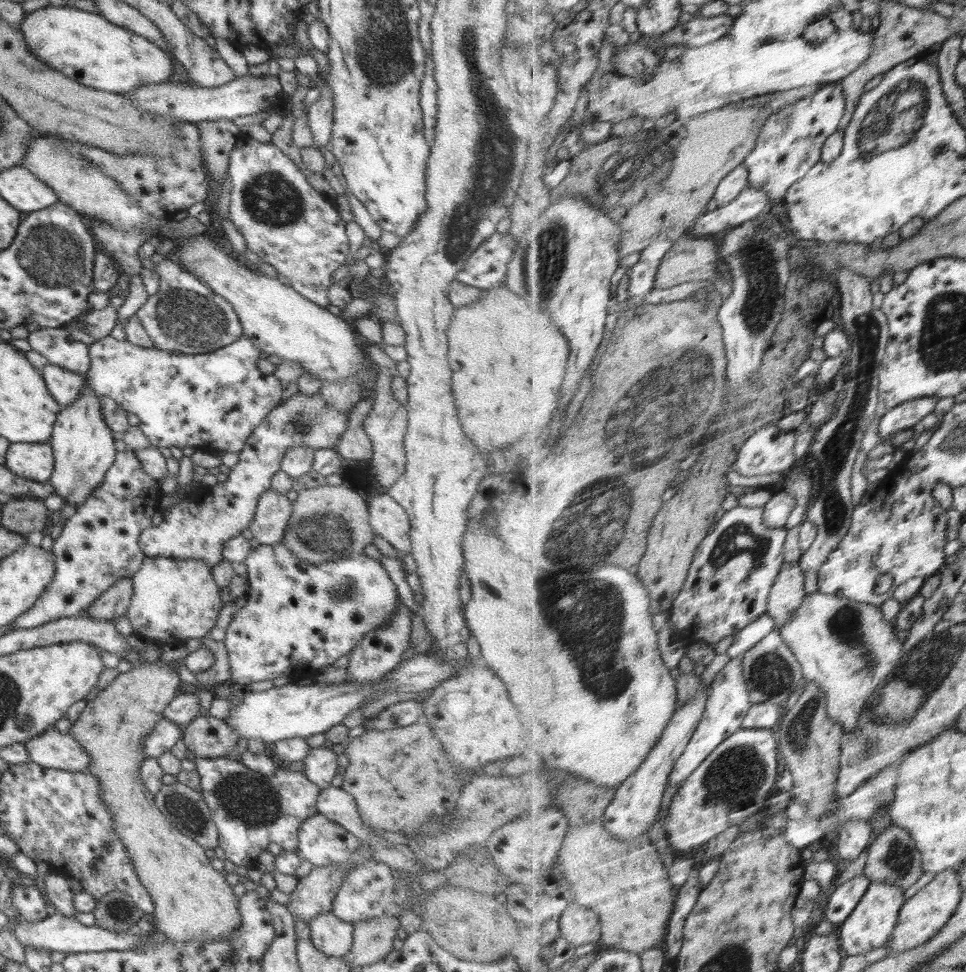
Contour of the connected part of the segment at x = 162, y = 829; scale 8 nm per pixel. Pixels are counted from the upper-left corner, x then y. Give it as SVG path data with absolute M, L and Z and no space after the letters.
M149 664L120 673L105 689L94 692L91 698L88 698L82 714L71 725L67 734L78 741L91 758L87 771L99 780L101 786L99 795L107 810L110 811L113 830L124 843L139 881L149 892L155 904L154 932L162 933L166 939L179 945L188 941L207 943L226 940L231 932L240 926L241 916L238 896L234 894L232 886L226 882L219 871L212 868L204 849L166 820L166 817L156 808L153 794L147 791L140 780L142 761L147 757L144 752L146 737L163 719L162 713L166 705L170 704L176 696L176 690L181 683L178 672L168 667L168 664Z

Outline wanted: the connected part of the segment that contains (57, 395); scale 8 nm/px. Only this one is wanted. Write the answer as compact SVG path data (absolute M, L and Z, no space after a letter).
M48 363L41 371L46 388L61 406L72 404L84 387L84 376Z

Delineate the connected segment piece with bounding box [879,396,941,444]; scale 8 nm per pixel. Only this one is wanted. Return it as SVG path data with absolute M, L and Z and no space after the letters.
M923 396L921 399L909 400L893 408L886 416L880 419L879 434L882 442L895 436L903 430L915 427L921 420L929 414L934 413L936 404L941 398L939 396Z

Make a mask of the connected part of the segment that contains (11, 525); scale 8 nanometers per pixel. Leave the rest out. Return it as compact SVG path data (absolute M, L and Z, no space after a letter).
M38 499L10 500L1 508L1 526L27 536L43 530L48 511Z

